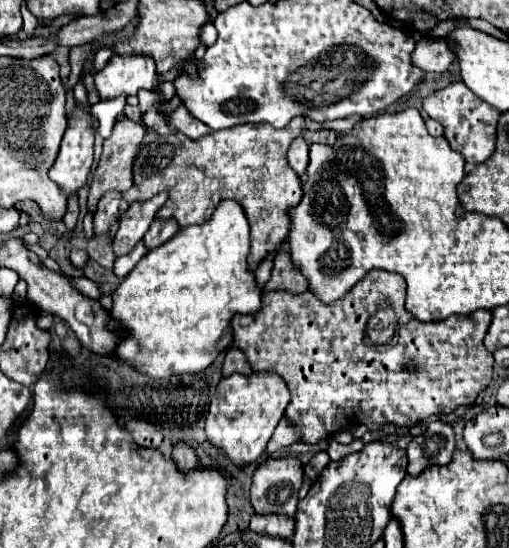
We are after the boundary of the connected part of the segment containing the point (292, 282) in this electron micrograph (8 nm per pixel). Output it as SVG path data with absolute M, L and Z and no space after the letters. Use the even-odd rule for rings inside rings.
M278 251L274 257L274 267L272 267L272 277L266 283L264 291L292 291L292 293L302 293L306 291L306 279L296 273L294 265L290 263L290 253L288 251Z

